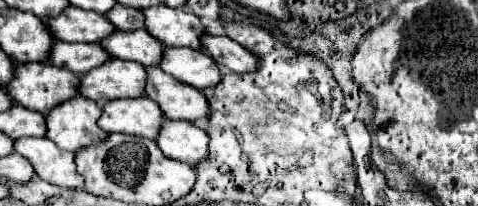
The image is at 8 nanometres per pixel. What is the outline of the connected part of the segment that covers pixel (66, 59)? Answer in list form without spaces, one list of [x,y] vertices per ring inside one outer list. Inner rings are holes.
[[[55,41],[49,55],[49,61],[53,65],[65,67],[77,75],[101,67],[109,59],[111,57],[107,55],[105,49],[101,49],[101,45],[77,45],[77,43],[63,43],[63,41]]]

